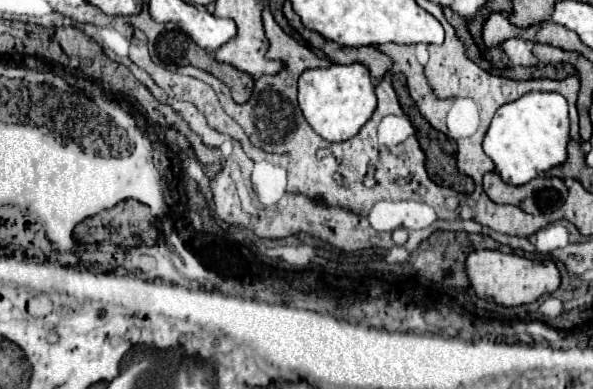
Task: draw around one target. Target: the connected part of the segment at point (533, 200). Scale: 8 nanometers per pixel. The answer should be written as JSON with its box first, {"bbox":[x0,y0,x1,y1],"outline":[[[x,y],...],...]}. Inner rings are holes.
{"bbox":[483,173,567,215],"outline":[[[487,173],[483,177],[483,189],[493,203],[507,203],[523,209],[531,215],[551,213],[563,205],[567,199],[567,187],[561,179],[535,179],[527,185],[507,185],[497,173]]]}

